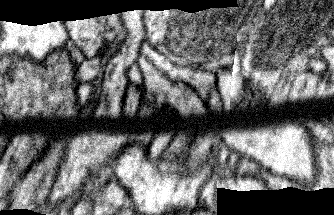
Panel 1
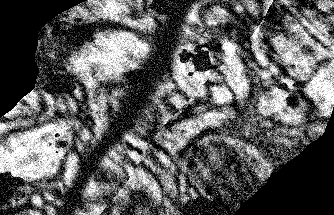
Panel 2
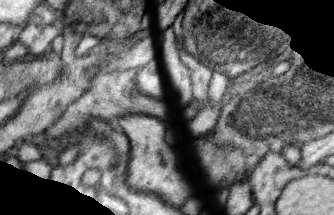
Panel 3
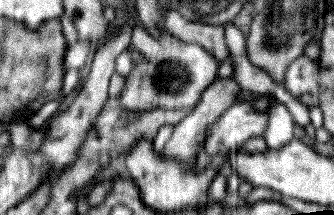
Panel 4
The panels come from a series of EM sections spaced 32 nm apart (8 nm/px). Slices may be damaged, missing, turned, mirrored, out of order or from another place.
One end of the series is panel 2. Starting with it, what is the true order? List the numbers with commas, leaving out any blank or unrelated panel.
2, 4, 1, 3

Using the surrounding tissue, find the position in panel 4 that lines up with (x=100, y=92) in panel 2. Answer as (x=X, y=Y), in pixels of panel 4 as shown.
(x=200, y=171)

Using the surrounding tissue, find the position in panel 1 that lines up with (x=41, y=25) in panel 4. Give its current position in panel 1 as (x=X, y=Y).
(x=47, y=58)

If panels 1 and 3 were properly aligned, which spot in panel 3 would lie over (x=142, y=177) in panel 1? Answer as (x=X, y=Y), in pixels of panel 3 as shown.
(x=148, y=151)

